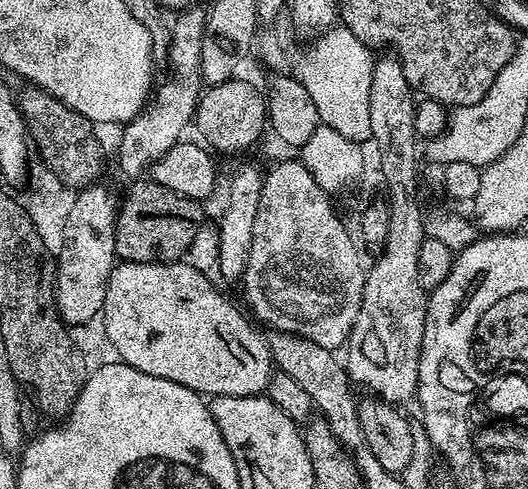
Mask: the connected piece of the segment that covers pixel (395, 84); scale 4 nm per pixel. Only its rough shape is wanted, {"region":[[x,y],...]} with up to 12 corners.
{"region":[[374,59],[370,137],[390,205],[344,365],[355,387],[418,393],[420,284],[416,91]]}

